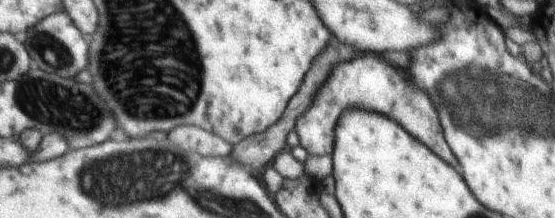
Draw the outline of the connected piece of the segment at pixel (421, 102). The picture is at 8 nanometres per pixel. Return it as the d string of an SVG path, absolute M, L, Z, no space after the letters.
M368 53L356 55L348 63L336 65L334 71L328 75L326 85L315 93L311 106L295 119L293 130L298 137L300 147L303 147L309 156L330 155L336 143L339 115L343 114L344 110L352 108L372 110L394 119L396 123L400 123L400 127L407 132L410 131L411 136L416 135L416 139L420 141L424 139L440 159L456 167L458 159L444 139L442 128L439 127L439 111L436 109L436 104L432 103L430 95L414 89L412 83L404 79L400 71L384 65L384 61L376 59L374 55L368 57Z

